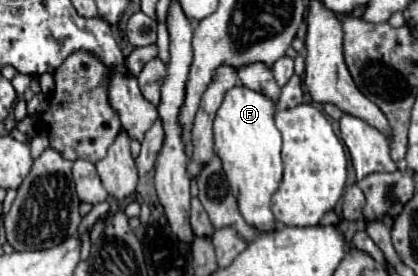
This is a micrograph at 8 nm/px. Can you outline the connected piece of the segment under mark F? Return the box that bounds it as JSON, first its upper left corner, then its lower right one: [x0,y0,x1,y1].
[214,86,282,230]

